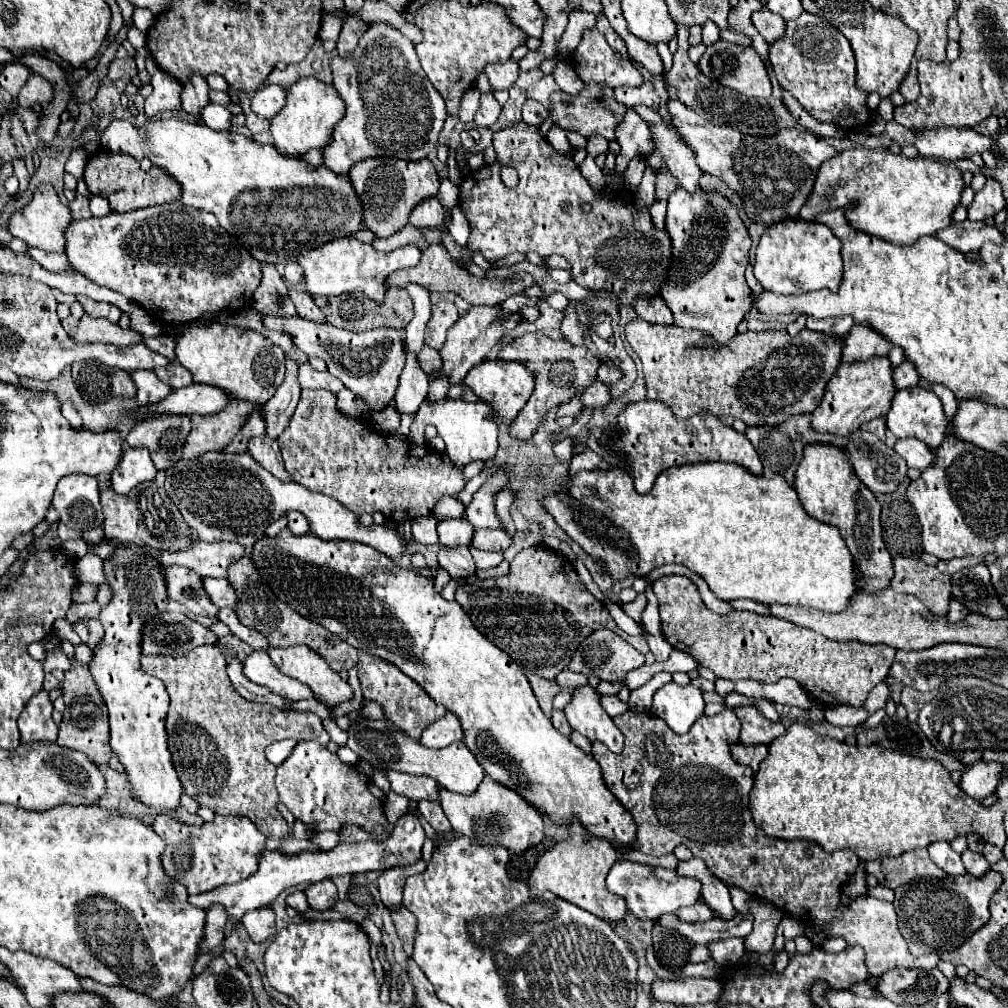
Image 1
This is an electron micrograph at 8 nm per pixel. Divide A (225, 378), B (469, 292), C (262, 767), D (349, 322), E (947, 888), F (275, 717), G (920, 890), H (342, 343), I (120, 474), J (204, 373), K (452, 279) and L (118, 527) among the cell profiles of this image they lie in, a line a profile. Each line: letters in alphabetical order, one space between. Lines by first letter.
A J
B K
C F
D
E G
H
I
L

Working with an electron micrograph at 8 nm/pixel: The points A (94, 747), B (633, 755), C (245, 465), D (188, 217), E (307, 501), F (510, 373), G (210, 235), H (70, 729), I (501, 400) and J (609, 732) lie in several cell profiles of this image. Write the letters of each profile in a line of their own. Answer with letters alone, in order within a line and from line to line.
A H
B
C E
D G
F I
J

